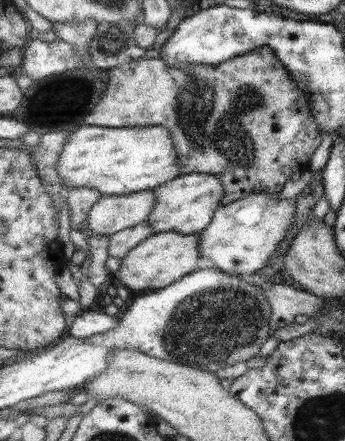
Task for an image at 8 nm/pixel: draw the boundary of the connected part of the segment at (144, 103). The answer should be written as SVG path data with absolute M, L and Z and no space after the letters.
M266 46L260 47L252 52L247 54L236 56L235 58L230 58L226 61L220 62L216 66L210 66L208 64L200 63L176 63L174 66L166 66L164 59L160 58L160 51L154 49L146 49L142 54L140 59L132 61L132 63L122 63L122 65L117 65L116 67L110 68L110 86L108 86L107 92L104 93L102 101L92 109L90 115L86 117L86 120L83 120L78 127L74 129L68 129L68 131L54 131L54 133L46 133L40 137L40 146L39 148L32 148L33 157L35 158L35 165L39 168L40 179L43 180L43 183L46 185L47 190L51 193L52 199L56 201L56 209L60 211L62 207L62 187L63 179L58 173L58 160L60 159L60 154L64 150L64 144L68 142L68 136L82 128L86 125L98 125L100 127L150 127L150 125L158 125L168 129L171 133L172 140L175 143L176 159L179 161L179 175L184 175L186 173L200 173L214 175L220 179L220 183L224 187L224 197L220 198L220 205L226 205L226 203L232 203L236 199L242 199L250 193L278 193L284 185L284 181L296 173L296 171L304 171L308 169L308 159L310 155L314 153L314 149L318 147L320 143L320 130L318 130L319 125L315 123L313 115L311 115L310 108L308 108L308 96L296 88L296 82L292 80L290 72L286 70L284 64L278 62L278 58L270 52L270 48Z

